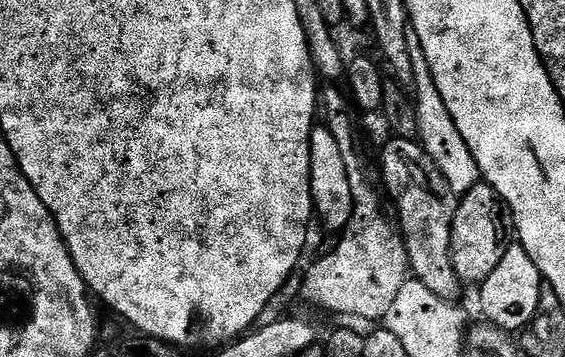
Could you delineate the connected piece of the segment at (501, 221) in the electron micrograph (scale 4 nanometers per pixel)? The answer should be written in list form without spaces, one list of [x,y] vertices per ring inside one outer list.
[[[479,183],[471,187],[471,191],[460,194],[451,227],[451,259],[455,275],[466,286],[480,286],[487,275],[499,267],[499,259],[503,259],[507,244],[505,225],[507,229],[507,213],[502,199],[490,185]]]

